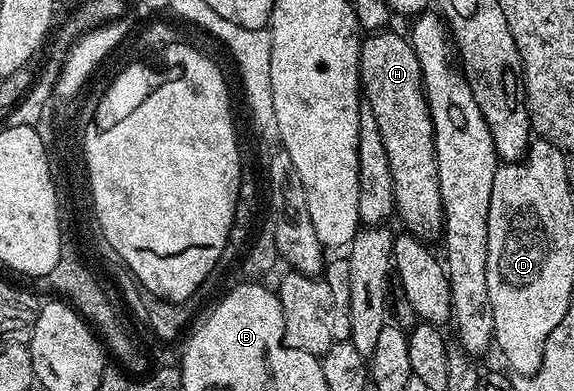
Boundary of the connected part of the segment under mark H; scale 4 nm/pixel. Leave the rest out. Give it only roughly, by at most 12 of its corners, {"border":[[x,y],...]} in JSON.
{"border":[[371,33],[364,100],[391,167],[396,217],[442,232],[434,128],[409,40]]}

